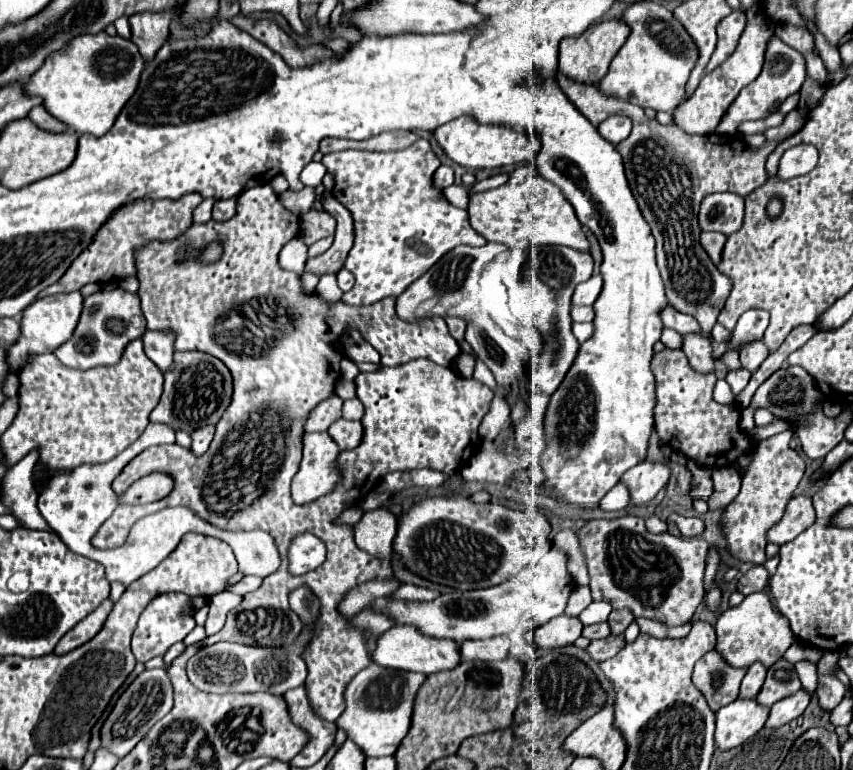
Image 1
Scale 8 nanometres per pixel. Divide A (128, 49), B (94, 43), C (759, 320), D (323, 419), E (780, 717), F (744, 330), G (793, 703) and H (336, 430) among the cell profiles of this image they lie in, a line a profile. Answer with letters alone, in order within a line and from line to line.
A B
C F
D
E G
H

